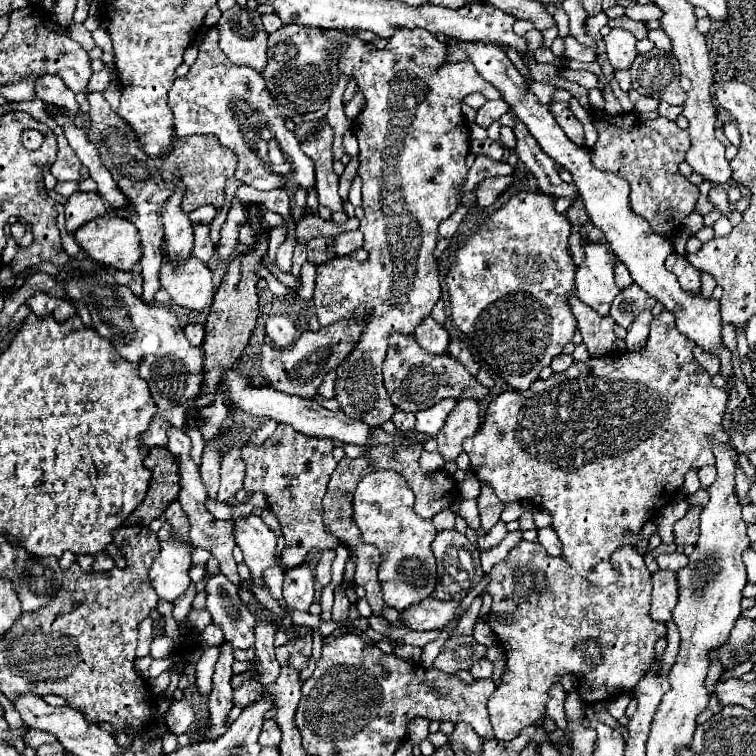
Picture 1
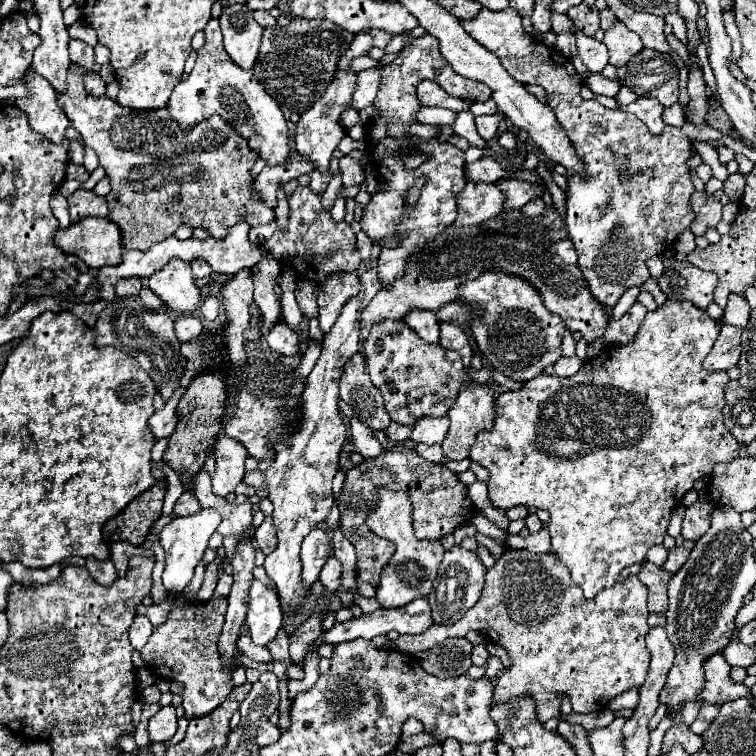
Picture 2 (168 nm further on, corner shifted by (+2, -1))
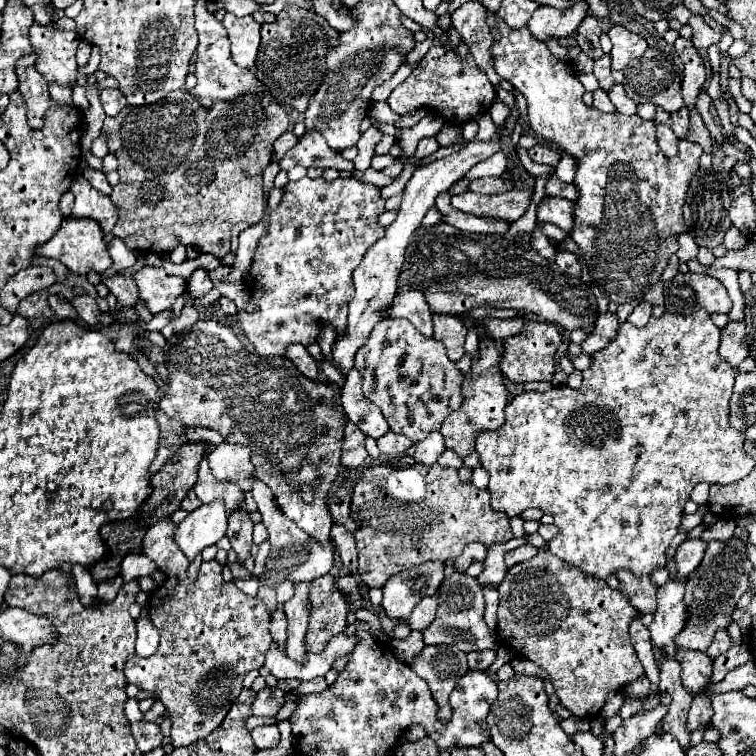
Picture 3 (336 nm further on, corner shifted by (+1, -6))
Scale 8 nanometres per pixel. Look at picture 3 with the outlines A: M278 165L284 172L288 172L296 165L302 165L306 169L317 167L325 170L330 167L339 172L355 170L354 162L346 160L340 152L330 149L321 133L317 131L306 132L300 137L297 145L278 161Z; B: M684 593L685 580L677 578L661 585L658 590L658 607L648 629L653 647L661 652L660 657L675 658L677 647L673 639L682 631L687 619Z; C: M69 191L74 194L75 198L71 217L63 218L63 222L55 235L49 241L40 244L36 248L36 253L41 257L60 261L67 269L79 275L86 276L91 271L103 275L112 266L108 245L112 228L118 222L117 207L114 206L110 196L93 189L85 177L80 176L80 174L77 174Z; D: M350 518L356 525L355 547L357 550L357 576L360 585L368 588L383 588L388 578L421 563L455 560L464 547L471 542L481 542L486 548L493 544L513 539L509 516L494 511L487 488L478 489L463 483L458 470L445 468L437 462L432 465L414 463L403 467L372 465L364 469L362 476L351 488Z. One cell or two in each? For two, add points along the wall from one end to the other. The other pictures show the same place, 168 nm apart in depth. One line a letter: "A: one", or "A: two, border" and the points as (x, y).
A: one
B: one
C: two, border (71, 217), (87, 217), (95, 220), (108, 238)
D: one

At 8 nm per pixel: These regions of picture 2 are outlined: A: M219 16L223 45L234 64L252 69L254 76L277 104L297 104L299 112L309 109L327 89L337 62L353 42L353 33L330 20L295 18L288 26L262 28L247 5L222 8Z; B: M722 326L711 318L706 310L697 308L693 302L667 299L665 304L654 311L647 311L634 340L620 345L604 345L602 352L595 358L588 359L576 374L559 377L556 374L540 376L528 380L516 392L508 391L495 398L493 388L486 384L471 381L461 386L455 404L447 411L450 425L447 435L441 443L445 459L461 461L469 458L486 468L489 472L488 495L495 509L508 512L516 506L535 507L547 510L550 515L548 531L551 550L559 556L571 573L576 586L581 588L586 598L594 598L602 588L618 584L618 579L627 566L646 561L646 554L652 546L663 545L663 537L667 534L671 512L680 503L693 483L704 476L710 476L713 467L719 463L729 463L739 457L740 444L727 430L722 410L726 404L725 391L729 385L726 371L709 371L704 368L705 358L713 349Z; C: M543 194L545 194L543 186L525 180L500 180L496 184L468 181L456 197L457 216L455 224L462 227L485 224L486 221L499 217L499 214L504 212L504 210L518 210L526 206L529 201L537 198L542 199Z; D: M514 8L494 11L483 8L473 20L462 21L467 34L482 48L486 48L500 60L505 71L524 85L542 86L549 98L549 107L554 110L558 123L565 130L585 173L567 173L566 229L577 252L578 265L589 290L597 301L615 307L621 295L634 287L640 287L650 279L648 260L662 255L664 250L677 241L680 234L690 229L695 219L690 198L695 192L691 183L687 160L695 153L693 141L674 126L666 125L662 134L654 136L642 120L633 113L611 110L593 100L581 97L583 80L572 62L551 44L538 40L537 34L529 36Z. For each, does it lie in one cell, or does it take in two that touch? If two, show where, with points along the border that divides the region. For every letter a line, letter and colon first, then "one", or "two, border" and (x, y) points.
A: two, border (264, 28), (258, 49), (252, 69)
B: two, border (495, 398), (493, 425), (487, 430), (482, 430), (475, 437), (469, 450), (469, 457)
C: two, border (495, 185), (505, 194), (503, 204), (505, 209)
D: one

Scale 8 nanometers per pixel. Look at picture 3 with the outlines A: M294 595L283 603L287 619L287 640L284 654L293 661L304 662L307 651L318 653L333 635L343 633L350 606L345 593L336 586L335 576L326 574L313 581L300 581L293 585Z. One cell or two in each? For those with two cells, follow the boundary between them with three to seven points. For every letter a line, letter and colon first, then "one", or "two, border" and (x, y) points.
A: two, border (313, 581), (309, 588), (310, 612), (303, 641), (303, 645), (307, 650)

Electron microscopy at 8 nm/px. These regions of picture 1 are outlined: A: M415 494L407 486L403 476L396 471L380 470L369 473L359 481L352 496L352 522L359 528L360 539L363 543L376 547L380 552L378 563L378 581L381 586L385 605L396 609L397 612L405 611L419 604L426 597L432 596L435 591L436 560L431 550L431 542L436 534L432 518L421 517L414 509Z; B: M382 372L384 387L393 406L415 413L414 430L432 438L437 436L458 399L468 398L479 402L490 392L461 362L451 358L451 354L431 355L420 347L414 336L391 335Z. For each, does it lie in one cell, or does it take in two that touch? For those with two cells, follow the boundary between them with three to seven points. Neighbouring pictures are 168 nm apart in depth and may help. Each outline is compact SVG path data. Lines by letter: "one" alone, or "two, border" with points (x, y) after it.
A: one
B: two, border (456, 400), (451, 397), (442, 398), (415, 413)

